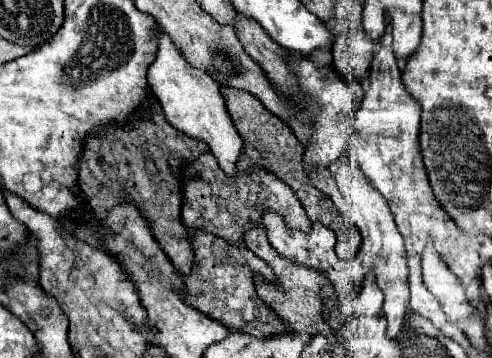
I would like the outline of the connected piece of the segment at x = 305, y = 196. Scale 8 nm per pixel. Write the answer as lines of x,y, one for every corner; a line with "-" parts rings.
222,87
222,93
224,93
224,99
226,99
228,113
230,113
238,133
244,139
244,151
242,151
242,157
238,161
238,171
248,171
252,167
262,167
262,169
270,171
272,175
276,175
280,181
284,181
296,193
296,197
300,199
308,219
312,223
318,221
318,223
322,223
324,227
328,227
328,229
332,229
336,233
336,237
338,237
338,243
336,243
338,257
344,259
344,261
352,261
356,257
358,249
360,249
360,231
352,221
342,217
342,213
334,207
334,203
322,191
318,191
308,181
308,173
306,173
306,169
302,165
304,147
296,139
292,129
282,119
278,119
274,113
270,113
254,95
246,93
246,91
232,89
232,87

